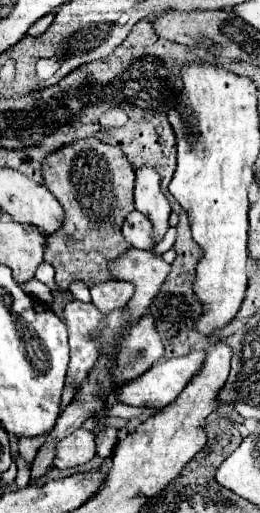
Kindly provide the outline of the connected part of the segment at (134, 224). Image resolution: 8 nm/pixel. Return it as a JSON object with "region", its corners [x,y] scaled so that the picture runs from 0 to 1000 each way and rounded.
{"region":[[[512,409],[512,413],[481,425],[465,452],[473,452],[473,464],[481,464],[512,483],[573,487],[573,483],[596,476],[581,429],[573,429],[558,417],[527,413],[527,409]]]}

